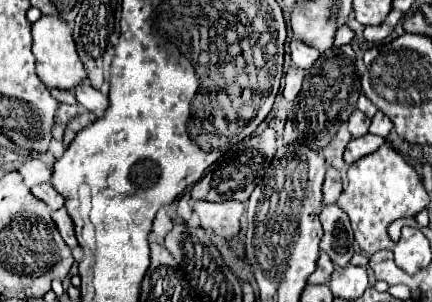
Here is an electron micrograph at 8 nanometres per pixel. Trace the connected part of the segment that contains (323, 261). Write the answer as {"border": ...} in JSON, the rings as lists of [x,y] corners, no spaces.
{"border":[[[320,252],[318,268],[316,268],[314,274],[308,278],[308,284],[326,284],[326,282],[330,282],[332,272],[334,272],[334,264],[332,264],[330,256],[326,256],[326,252]]]}

